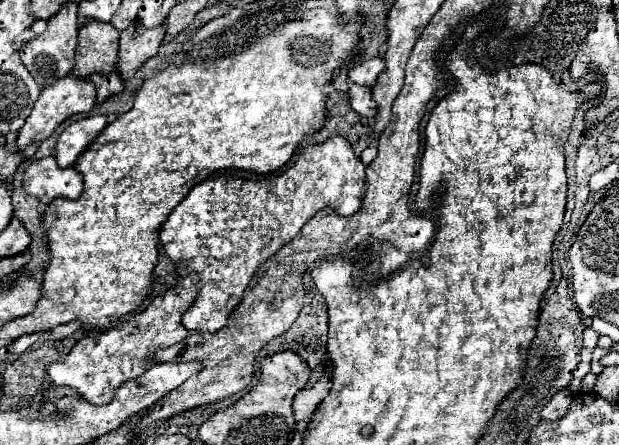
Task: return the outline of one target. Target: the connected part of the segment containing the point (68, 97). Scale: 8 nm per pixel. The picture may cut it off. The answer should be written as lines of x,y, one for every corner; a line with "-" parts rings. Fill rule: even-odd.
65,76
61,80
55,80
53,84
49,84
47,88
41,90
29,118
25,120
23,128
19,130
19,138
17,138
17,148
21,150
23,146
31,144
31,142
41,142
45,140
55,128
57,124
61,124
63,120
67,120
69,116
77,114
77,112
91,112
91,108
95,106
95,86
89,78
75,78
75,76

